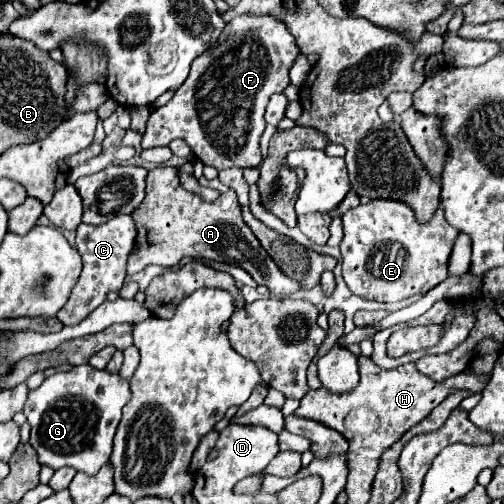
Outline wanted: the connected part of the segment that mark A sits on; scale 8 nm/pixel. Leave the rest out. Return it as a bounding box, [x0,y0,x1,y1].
[128,166,300,294]

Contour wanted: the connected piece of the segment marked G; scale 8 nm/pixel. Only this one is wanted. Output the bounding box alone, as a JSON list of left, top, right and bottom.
[22,364,128,474]

